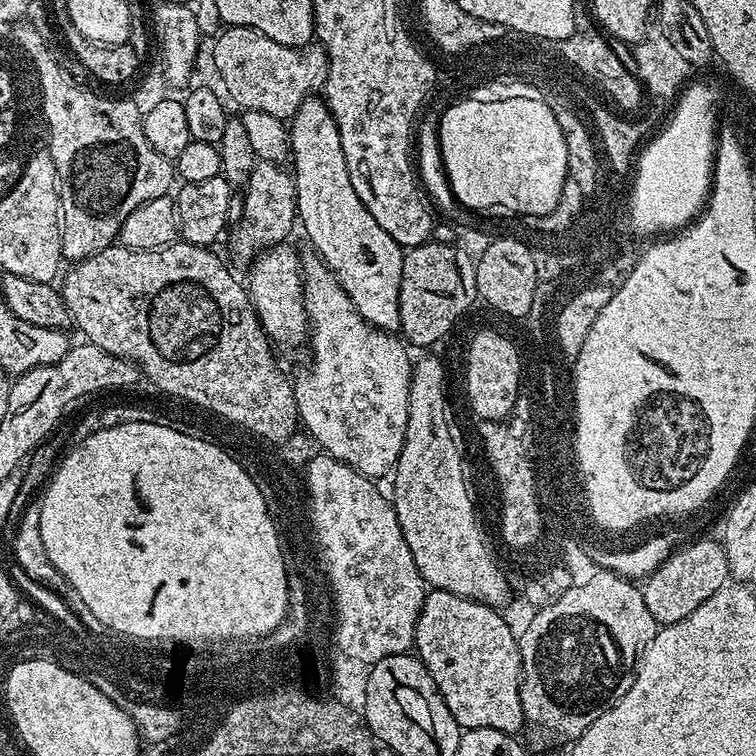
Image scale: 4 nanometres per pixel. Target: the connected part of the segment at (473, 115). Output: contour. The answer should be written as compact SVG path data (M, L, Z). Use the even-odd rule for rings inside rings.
M453 102L444 109L444 115L439 126L441 158L444 161L444 170L448 174L448 180L452 186L452 192L461 205L468 210L476 206L507 206L508 208L520 208L520 212L548 212L552 204L556 204L556 192L560 192L560 183L567 178L568 156L565 134L556 124L555 115L550 109L546 110L540 104L527 104L527 102L510 102L508 104L462 104Z

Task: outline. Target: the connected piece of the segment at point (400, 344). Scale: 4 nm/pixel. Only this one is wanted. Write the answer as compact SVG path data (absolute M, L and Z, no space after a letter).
M315 254L305 255L300 261L300 270L304 274L304 305L306 306L308 327L310 329L310 348L312 344L312 369L305 376L295 377L294 380L296 405L300 411L299 423L302 425L303 431L305 428L324 447L321 449L327 455L333 456L335 460L340 460L344 464L349 464L354 471L360 472L363 476L369 478L384 476L387 472L389 475L395 469L398 458L402 454L402 446L406 438L406 418L408 417L408 403L410 402L413 357L408 357L407 350L409 351L409 349L399 335L386 332L382 328L376 328L370 322L366 322L366 318L362 318L362 314L358 314L354 302L350 302L346 290L342 290L336 275L325 266L324 261L319 256Z

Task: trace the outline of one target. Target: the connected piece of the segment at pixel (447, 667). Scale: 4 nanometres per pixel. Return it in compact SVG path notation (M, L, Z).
M432 590L425 595L416 623L415 655L426 666L434 686L442 694L450 714L461 729L489 728L516 734L525 727L520 697L520 641L517 633L500 617L501 613L488 604L467 600L453 592Z

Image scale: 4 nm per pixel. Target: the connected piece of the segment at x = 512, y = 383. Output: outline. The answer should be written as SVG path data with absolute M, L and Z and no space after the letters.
M484 328L472 336L468 344L468 365L464 368L464 384L468 387L468 404L477 421L501 420L510 415L515 400L522 393L519 351L513 341L492 328Z

